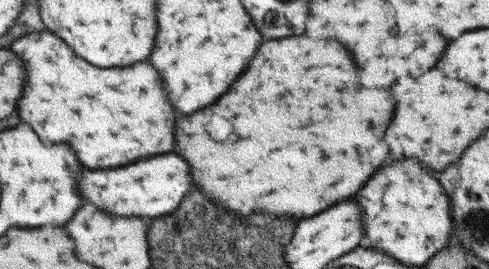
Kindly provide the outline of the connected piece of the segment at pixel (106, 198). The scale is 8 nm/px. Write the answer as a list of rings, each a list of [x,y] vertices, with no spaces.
[[[170,153],[138,161],[126,169],[106,169],[106,171],[88,171],[80,181],[82,195],[86,201],[96,203],[102,209],[112,211],[111,215],[148,215],[148,217],[167,216],[176,211],[184,195],[192,189],[192,173],[188,161],[182,155]]]

